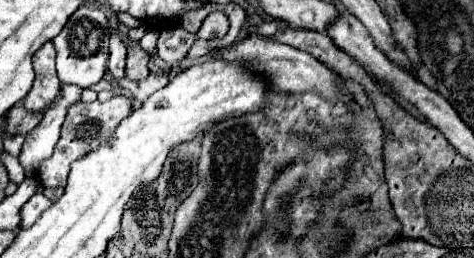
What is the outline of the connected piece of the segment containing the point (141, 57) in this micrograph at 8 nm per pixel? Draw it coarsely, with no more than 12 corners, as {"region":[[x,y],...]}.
{"region":[[137,44],[127,48],[125,76],[145,80],[151,56]]}

